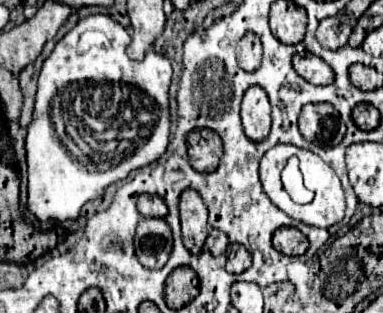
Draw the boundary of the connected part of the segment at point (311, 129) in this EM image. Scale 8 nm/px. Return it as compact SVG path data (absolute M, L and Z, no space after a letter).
M331 104L303 106L299 116L299 130L307 142L315 146L337 146L345 136L345 124Z

